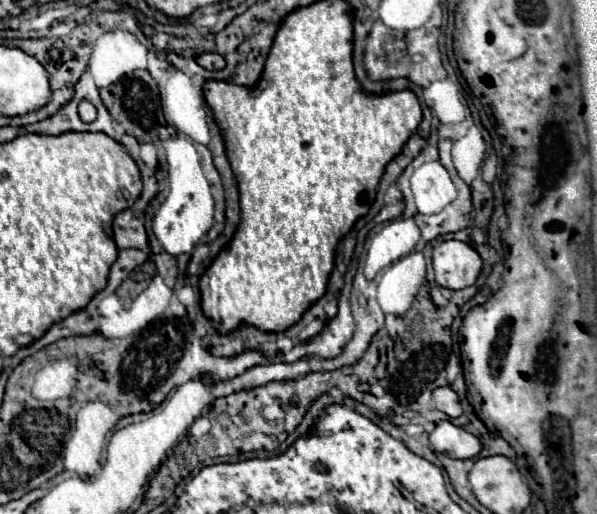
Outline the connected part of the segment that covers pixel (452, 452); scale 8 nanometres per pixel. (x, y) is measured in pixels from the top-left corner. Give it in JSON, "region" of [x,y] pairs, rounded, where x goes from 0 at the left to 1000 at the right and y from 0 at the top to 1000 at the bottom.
{"region":[[[735,819],[729,827],[719,842],[719,862],[729,877],[745,881],[755,893],[792,893],[806,877],[806,858],[796,846],[752,819]]]}

